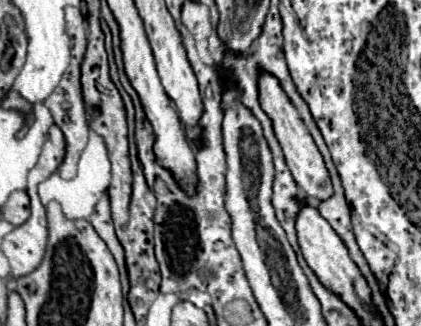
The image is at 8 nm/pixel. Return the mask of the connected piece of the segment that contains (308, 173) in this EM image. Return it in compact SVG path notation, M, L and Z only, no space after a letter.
M262 74L260 76L260 102L262 102L262 108L264 112L270 116L270 120L274 122L274 132L276 132L276 138L284 150L284 158L286 158L286 164L300 188L300 192L310 198L310 200L316 200L316 202L322 202L322 200L328 200L334 190L332 190L332 180L330 180L330 174L324 166L324 160L322 160L322 154L318 152L314 140L310 138L304 122L300 120L298 112L294 110L294 106L290 104L290 100L286 98L284 90L280 88L280 82L270 76L270 74Z

